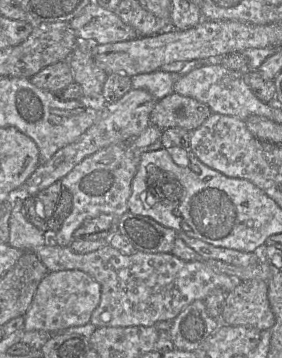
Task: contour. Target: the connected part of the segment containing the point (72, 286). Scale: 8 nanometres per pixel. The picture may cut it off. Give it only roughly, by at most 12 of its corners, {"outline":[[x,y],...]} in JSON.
{"outline":[[80,270],[48,272],[24,329],[86,325],[100,284]]}

